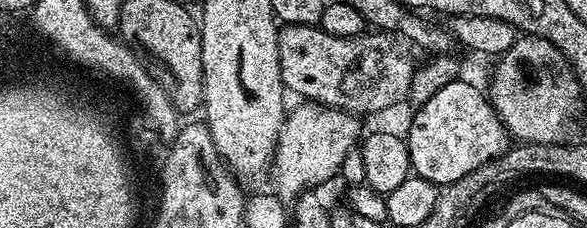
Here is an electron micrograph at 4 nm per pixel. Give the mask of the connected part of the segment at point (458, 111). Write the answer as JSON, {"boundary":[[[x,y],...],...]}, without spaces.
{"boundary":[[[465,80],[444,84],[428,104],[417,107],[413,113],[410,131],[404,134],[410,165],[417,177],[439,188],[468,176],[468,172],[480,168],[480,164],[496,160],[512,145],[489,97]]]}

